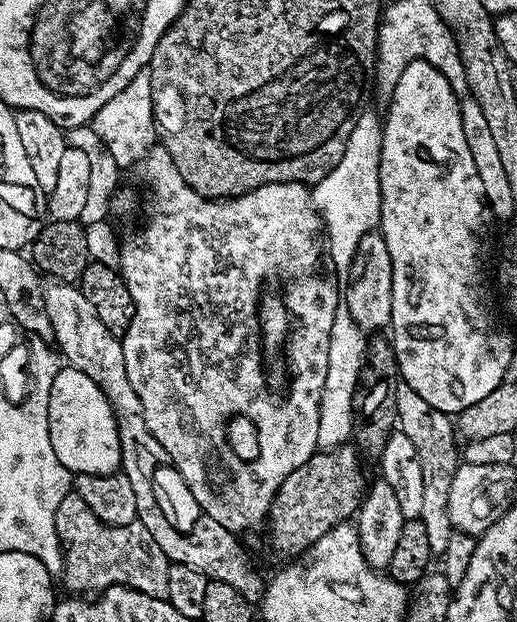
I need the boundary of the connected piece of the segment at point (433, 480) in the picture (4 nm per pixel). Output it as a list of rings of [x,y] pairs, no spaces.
[[[400,383],[396,419],[399,432],[406,434],[410,443],[414,443],[414,451],[418,451],[418,467],[422,467],[422,511],[418,520],[426,527],[432,554],[443,555],[446,543],[450,543],[450,535],[454,531],[448,514],[450,483],[456,468],[462,463],[462,453],[458,445],[456,449],[458,439],[454,434],[453,418],[438,411],[438,407],[430,407],[430,403],[426,403],[426,399],[422,399],[422,395],[414,391],[414,387]]]

